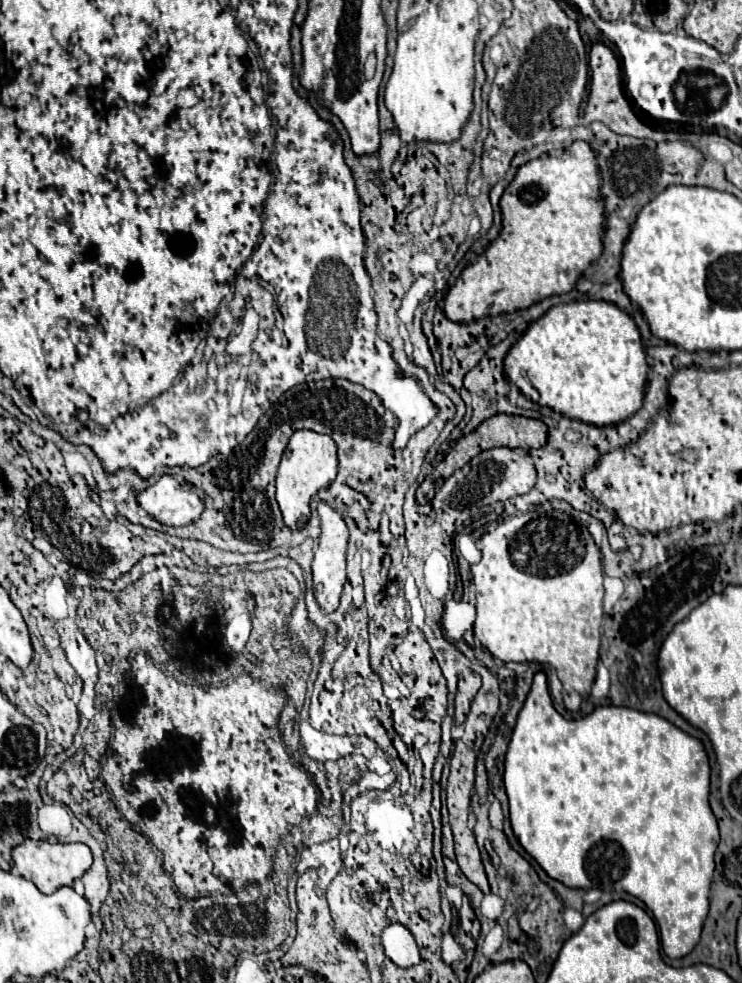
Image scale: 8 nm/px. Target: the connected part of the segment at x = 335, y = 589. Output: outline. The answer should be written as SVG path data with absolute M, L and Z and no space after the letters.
M319 503L317 507L319 511L319 519L321 519L321 537L315 549L315 557L313 557L313 595L319 603L319 607L327 613L333 613L339 605L339 595L343 591L343 583L347 581L345 575L345 551L347 551L347 525L343 521L343 517L331 509L327 503Z

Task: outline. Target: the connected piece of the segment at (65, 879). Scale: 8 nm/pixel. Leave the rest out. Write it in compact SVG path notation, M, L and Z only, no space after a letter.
M25 839L21 845L17 845L13 849L13 863L15 863L15 869L29 881L35 883L35 887L45 893L45 895L51 895L53 891L57 891L59 887L65 887L65 885L71 885L75 879L81 879L93 859L91 859L91 851L87 845L83 843L47 843L47 841L33 841L33 839Z

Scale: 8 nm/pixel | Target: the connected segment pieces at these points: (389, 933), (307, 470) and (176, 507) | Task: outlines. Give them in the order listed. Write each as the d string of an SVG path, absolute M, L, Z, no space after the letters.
M399 923L389 925L383 929L381 935L381 945L385 949L385 955L397 965L397 967L413 967L421 961L419 957L419 949L417 943L413 939L413 935Z
M295 431L279 465L277 473L277 503L283 513L283 521L287 527L297 531L303 521L311 517L309 503L315 493L321 489L329 489L337 475L337 445L329 435L321 435L315 431Z
M163 475L155 485L139 495L139 505L163 525L189 525L203 513L205 495L191 483L179 483L171 475Z

